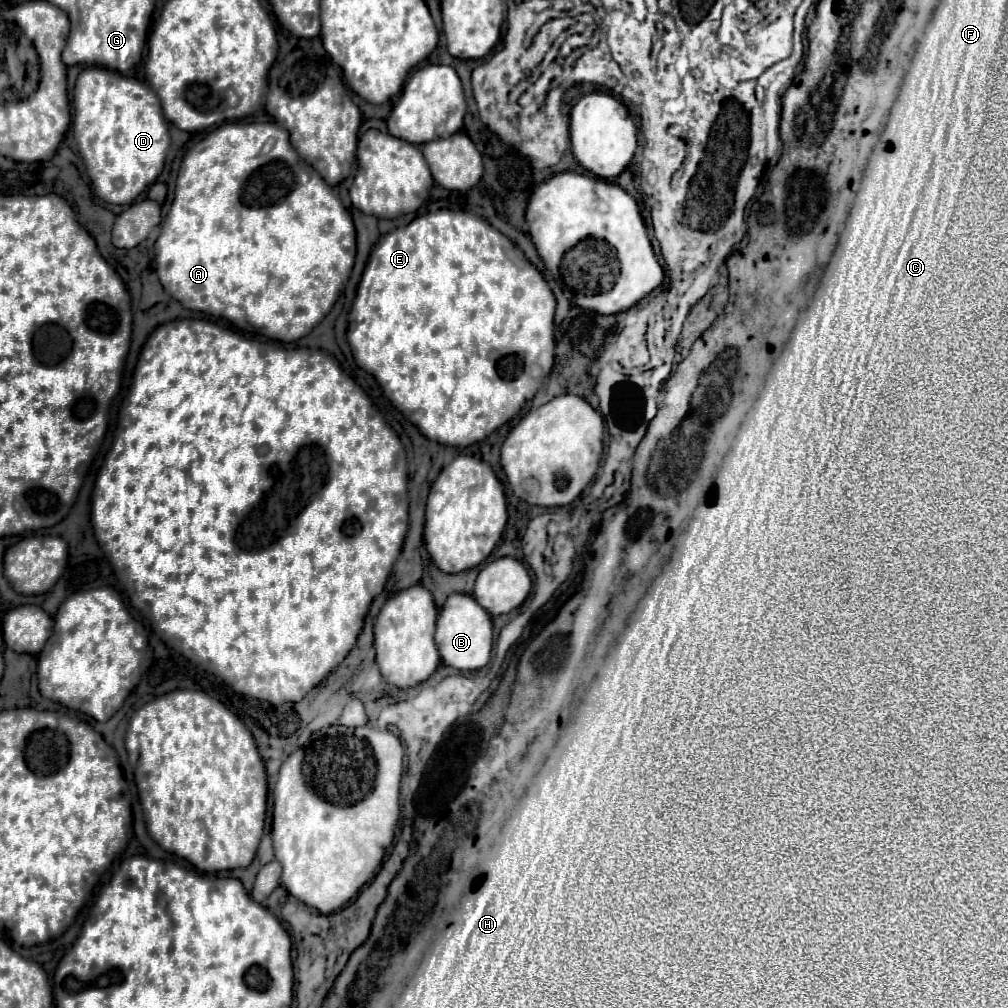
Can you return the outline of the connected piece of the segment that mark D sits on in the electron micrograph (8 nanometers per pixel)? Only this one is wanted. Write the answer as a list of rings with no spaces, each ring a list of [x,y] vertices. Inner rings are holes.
[[[87,67],[77,77],[73,107],[73,137],[95,195],[113,205],[133,203],[147,185],[155,183],[169,149],[169,129],[159,107],[159,97],[145,78],[125,78],[116,71]]]

